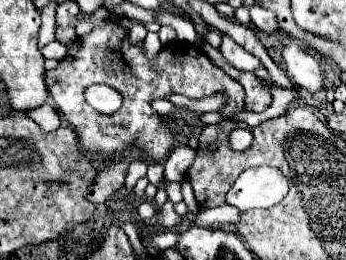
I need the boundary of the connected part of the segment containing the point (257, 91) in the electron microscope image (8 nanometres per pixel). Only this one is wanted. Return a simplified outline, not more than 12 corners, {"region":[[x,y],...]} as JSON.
{"region":[[255,77],[245,85],[245,109],[263,111],[271,93]]}

